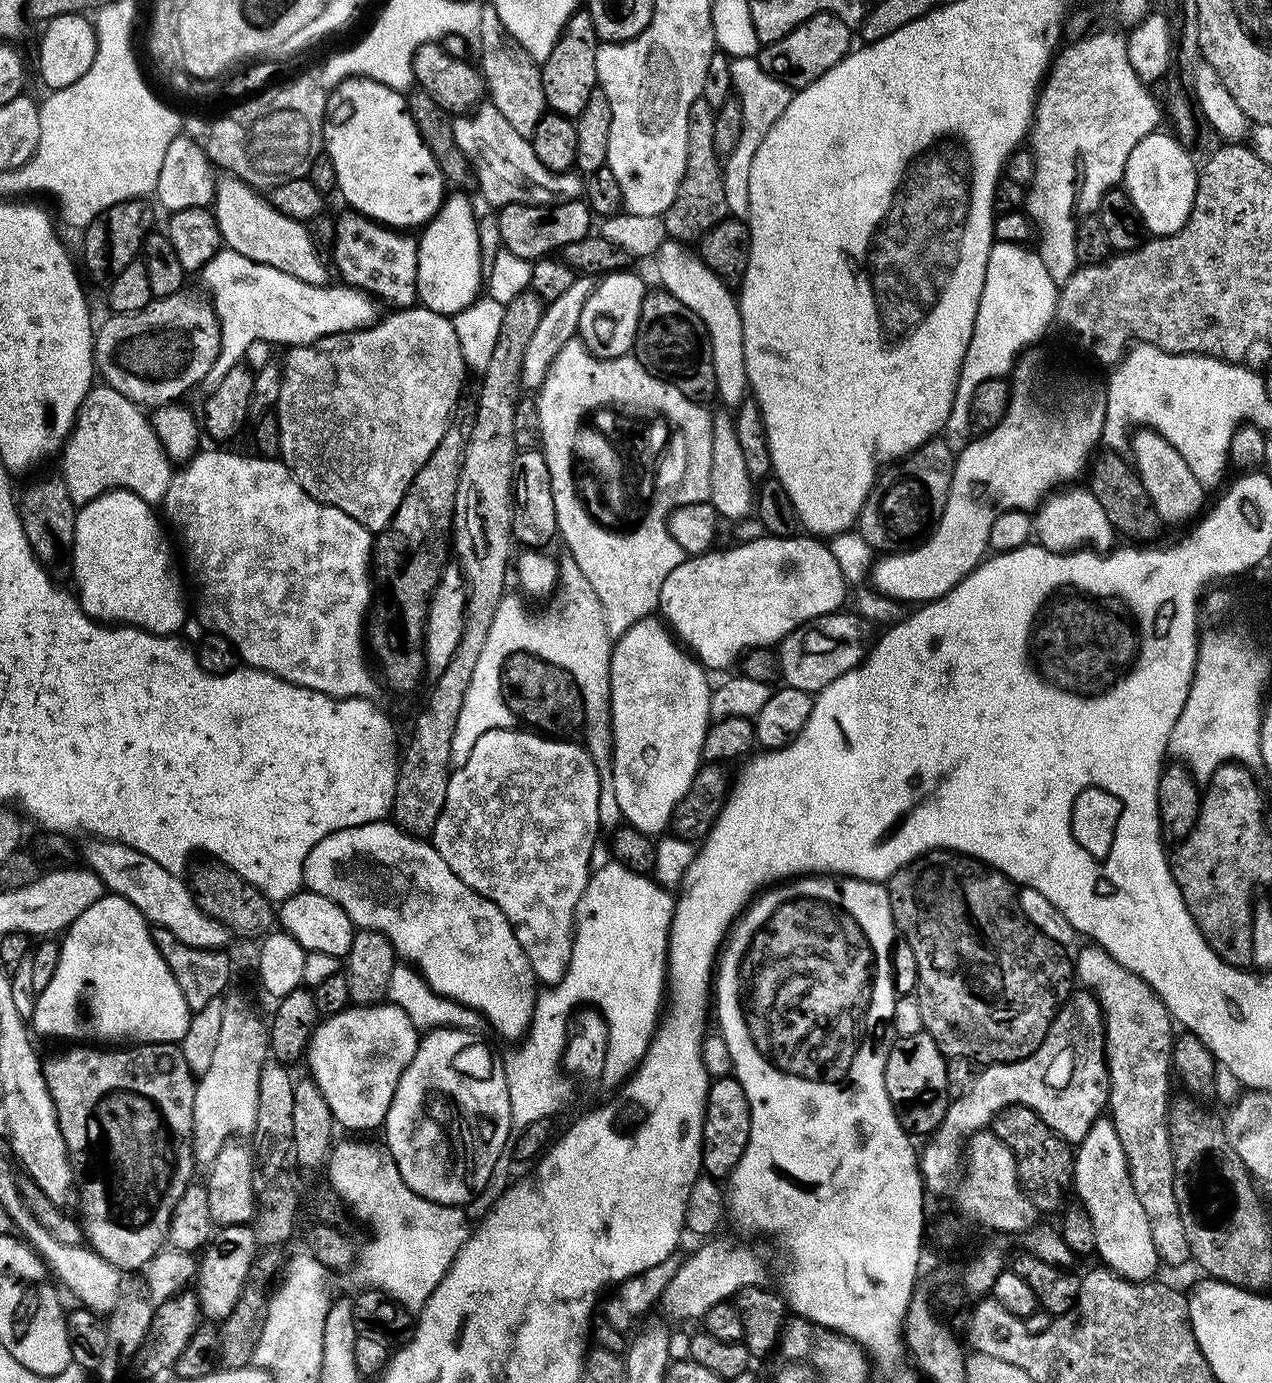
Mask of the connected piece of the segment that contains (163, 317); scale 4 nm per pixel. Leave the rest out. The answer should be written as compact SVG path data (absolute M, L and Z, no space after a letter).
M179 291L173 296L154 298L137 312L109 315L109 320L94 332L94 368L99 375L100 372L104 375L101 376L103 383L148 410L179 401L195 384L203 385L220 353L220 323L215 312L205 301L203 304L200 300L187 300L184 295Z

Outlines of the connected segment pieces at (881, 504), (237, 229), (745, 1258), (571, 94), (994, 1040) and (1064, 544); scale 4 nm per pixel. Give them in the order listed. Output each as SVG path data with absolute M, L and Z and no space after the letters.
M933 438L931 440L927 440L924 445L920 448L914 449L914 451L908 453L907 456L889 463L887 467L883 469L877 475L876 484L870 490L870 494L866 498L866 502L862 506L862 510L860 511L860 518L858 521L858 531L862 538L866 538L866 542L869 546L872 547L877 553L884 554L889 550L892 552L907 552L910 548L916 548L922 543L924 540L927 540L928 536L934 529L936 528L936 523L942 518L942 514L946 510L946 498L950 494L950 486L952 485L952 479L954 478L954 466L956 465L956 457L957 455L952 453L950 447L947 446L947 442L945 442L942 438Z
M224 174L216 181L214 197L220 239L227 247L259 264L269 264L307 284L327 285L329 265L323 264L307 227L301 221L286 218L251 184L234 175Z
M712 1238L693 1256L684 1256L678 1274L670 1280L670 1286L660 1295L659 1307L665 1308L676 1320L702 1318L710 1306L735 1297L737 1292L755 1284L763 1285L768 1276L764 1260L748 1244L731 1244L728 1240Z
M586 10L573 12L556 40L550 54L540 64L542 94L546 94L546 105L551 111L563 116L582 114L590 94L598 87L596 79L596 50L602 41L594 30L594 18Z
M937 850L919 856L917 860L911 860L905 868L899 868L887 880L886 887L895 931L907 942L910 950L914 950L914 962L918 962L918 982L914 995L918 998L918 1006L922 1006L924 1031L932 1035L934 1042L945 1057L965 1056L967 1060L977 1065L987 1066L989 1064L1009 1064L1034 1054L1034 1050L1042 1046L1060 1009L1064 1007L1068 997L1073 995L1074 960L1065 945L1054 942L1054 938L1046 938L1046 934L1042 934L1042 930L1038 930L1038 926L1034 926L1034 922L1030 922L1030 918L1022 914L1017 885L1000 873L997 868L983 864L981 860L976 860L973 856Z
M1064 486L1053 491L1035 509L1034 540L1051 552L1075 552L1081 546L1091 546L1097 552L1110 552L1118 544L1116 527L1106 518L1106 510L1084 486Z

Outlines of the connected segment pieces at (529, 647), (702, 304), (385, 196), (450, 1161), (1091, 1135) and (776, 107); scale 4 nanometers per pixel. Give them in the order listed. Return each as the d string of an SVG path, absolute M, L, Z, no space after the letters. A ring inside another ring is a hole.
M569 556L563 557L558 564L558 590L562 592L562 602L560 604L560 612L552 612L540 618L528 616L521 600L506 594L500 600L498 610L495 611L494 620L490 624L490 631L486 634L485 645L482 646L481 653L478 654L477 665L474 666L470 684L466 688L466 695L462 700L462 707L459 710L460 716L456 719L454 735L451 739L451 765L459 765L463 757L470 754L470 750L474 750L474 742L478 742L478 738L484 733L488 733L492 729L510 728L515 725L516 717L508 708L508 704L504 700L501 690L501 670L507 660L514 653L529 653L531 656L538 657L542 661L550 662L560 669L566 670L571 674L572 680L579 687L580 697L583 700L583 716L582 733L584 732L583 747L591 756L595 768L598 770L599 792L598 792L598 820L601 833L610 836L619 829L624 822L621 814L621 807L618 804L617 794L614 787L613 774L613 734L612 734L612 710L610 694L610 658L612 657L612 646L614 639L609 636L606 626L605 614L600 600L594 588L590 585L589 580L578 568L578 564ZM472 712L472 720L476 725L471 728L467 724L468 715Z
M667 239L654 257L656 272L660 275L663 291L668 292L678 302L690 306L698 318L706 326L706 334L710 338L710 354L714 362L714 382L716 395L728 410L739 408L740 403L749 395L748 379L746 378L746 346L742 338L742 314L740 302L735 291L706 262L699 251L692 252L687 243Z
M352 76L328 92L324 111L324 148L336 171L338 195L348 203L345 205L351 211L360 212L390 228L416 230L427 224L444 203L444 175L438 170L438 162L434 162L434 154L430 154L426 142L420 137L418 126L408 112L407 99L397 89L382 82Z
M443 1027L425 1031L420 1037L420 1045L410 1062L410 1066L406 1066L406 1070L394 1090L394 1098L390 1102L390 1110L386 1114L382 1125L382 1133L384 1132L385 1138L388 1139L386 1151L394 1158L394 1162L406 1182L406 1186L410 1186L410 1190L414 1190L414 1194L418 1194L422 1198L433 1200L439 1204L465 1206L480 1195L483 1188L490 1182L490 1176L494 1171L494 1162L497 1161L498 1156L502 1153L502 1148L506 1145L507 1136L510 1134L512 1128L510 1094L508 1093L508 1078L505 1065L503 1063L496 1064L491 1050L475 1036L476 1034L475 1031L467 1028Z
M1100 1115L1086 1130L1086 1138L1078 1142L1072 1162L1072 1182L1074 1192L1080 1195L1079 1203L1094 1226L1095 1255L1101 1256L1104 1259L1101 1261L1119 1276L1151 1281L1162 1261L1150 1234L1150 1218L1146 1218L1146 1210L1142 1210L1142 1202L1134 1194L1118 1130L1114 1130L1114 1122L1107 1115Z
M737 56L729 66L734 96L740 99L740 133L736 136L736 145L732 153L726 156L722 167L724 170L724 189L726 190L726 206L729 213L736 218L747 217L750 210L750 165L754 163L754 154L758 154L758 146L762 146L762 138L770 134L770 126L782 118L786 106L790 106L794 92L787 84L762 70L756 56Z

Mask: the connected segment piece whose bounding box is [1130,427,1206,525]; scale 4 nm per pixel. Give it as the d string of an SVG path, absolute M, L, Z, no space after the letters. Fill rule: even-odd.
M1141 427L1131 433L1131 448L1136 473L1140 475L1150 502L1165 525L1180 524L1188 519L1191 521L1201 515L1206 489L1200 485L1198 478L1194 478L1194 470L1186 466L1186 460L1178 454L1178 450L1174 450L1174 446L1170 446L1170 442L1166 442L1166 438L1162 438L1162 434Z

